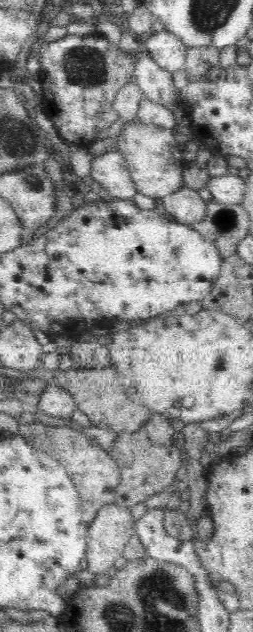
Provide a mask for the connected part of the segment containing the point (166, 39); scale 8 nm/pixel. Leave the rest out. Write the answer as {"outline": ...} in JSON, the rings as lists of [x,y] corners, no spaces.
{"outline":[[[162,31],[145,34],[140,40],[142,50],[153,57],[155,63],[163,67],[165,71],[173,74],[175,71],[184,68],[188,48],[171,32]]]}

